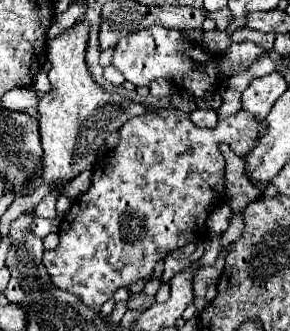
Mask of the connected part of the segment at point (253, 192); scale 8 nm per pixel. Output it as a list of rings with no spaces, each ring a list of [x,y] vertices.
[[[221,145],[220,150],[225,158],[226,171],[224,171],[224,187],[226,187],[226,201],[232,209],[232,217],[238,215],[238,211],[244,211],[248,203],[258,199],[262,191],[252,185],[245,176],[245,161],[237,156],[228,147]]]

